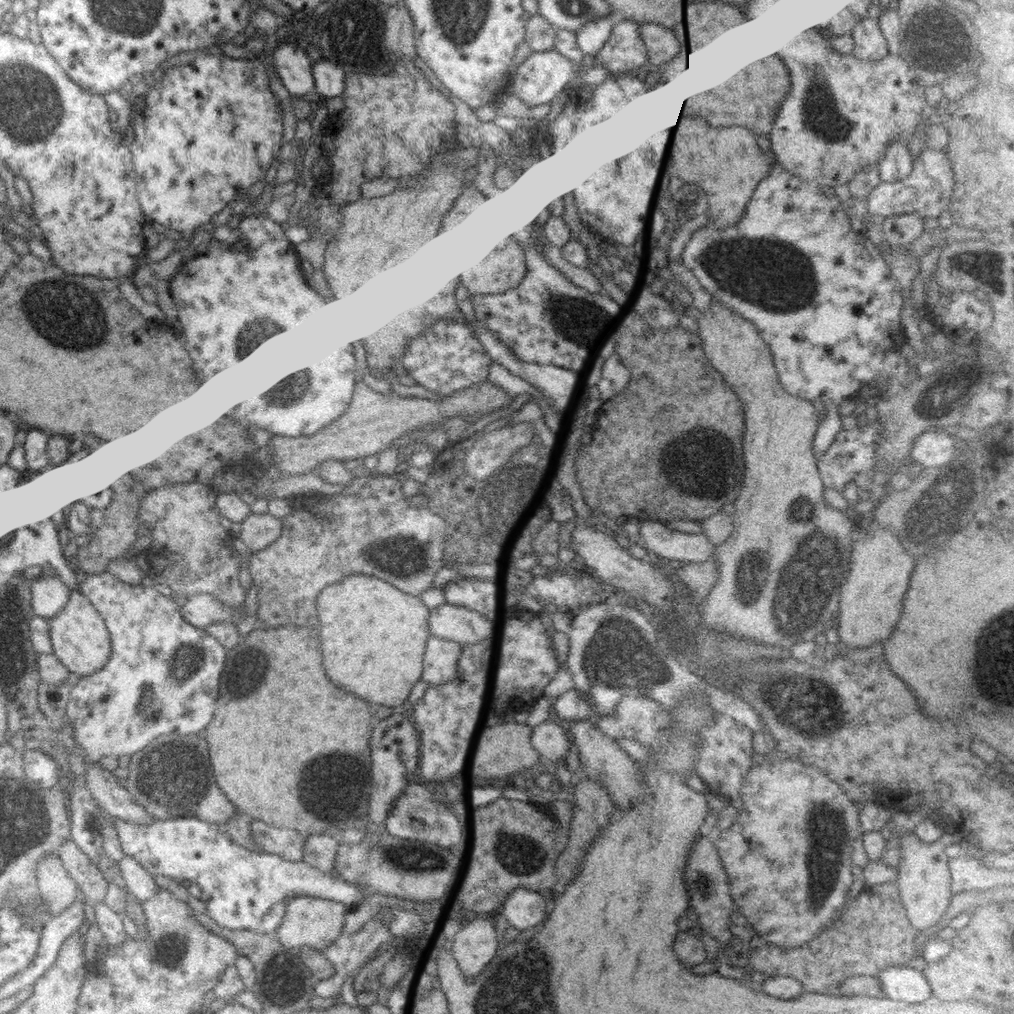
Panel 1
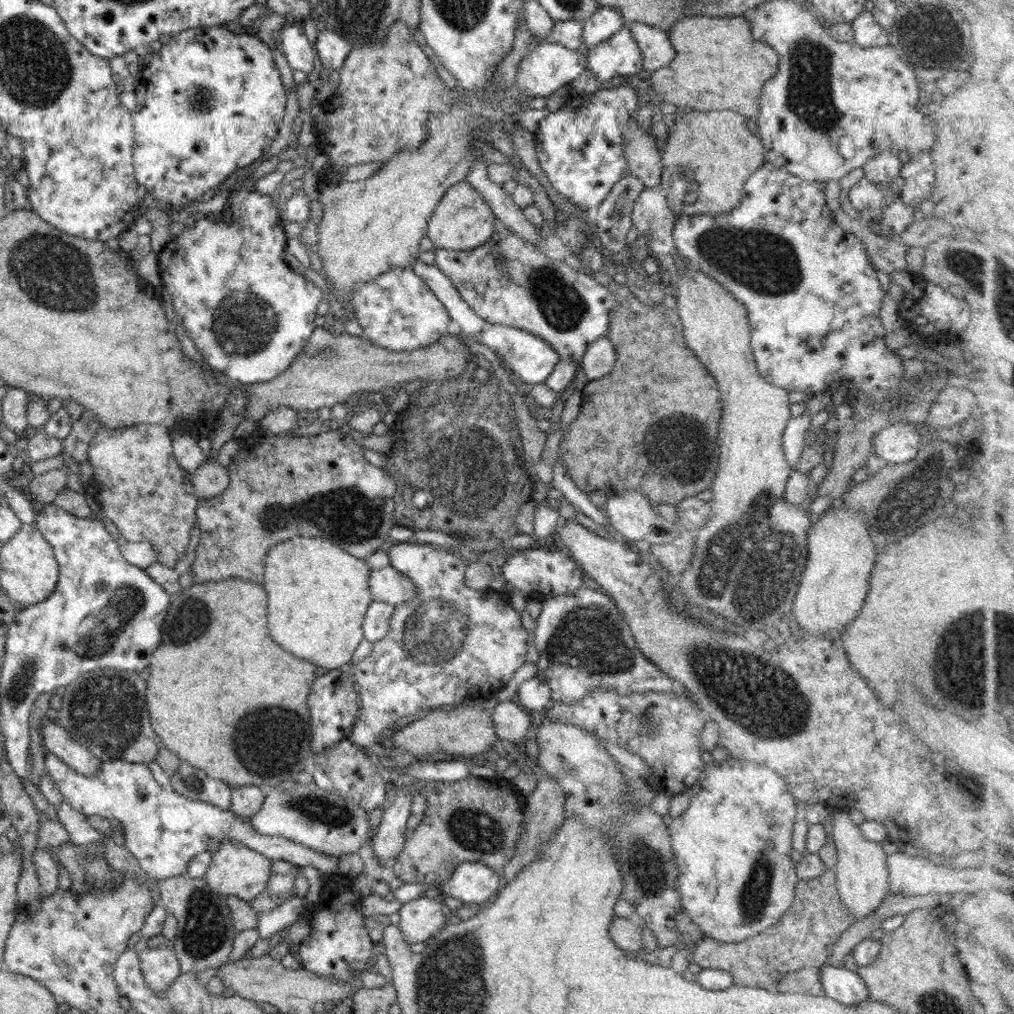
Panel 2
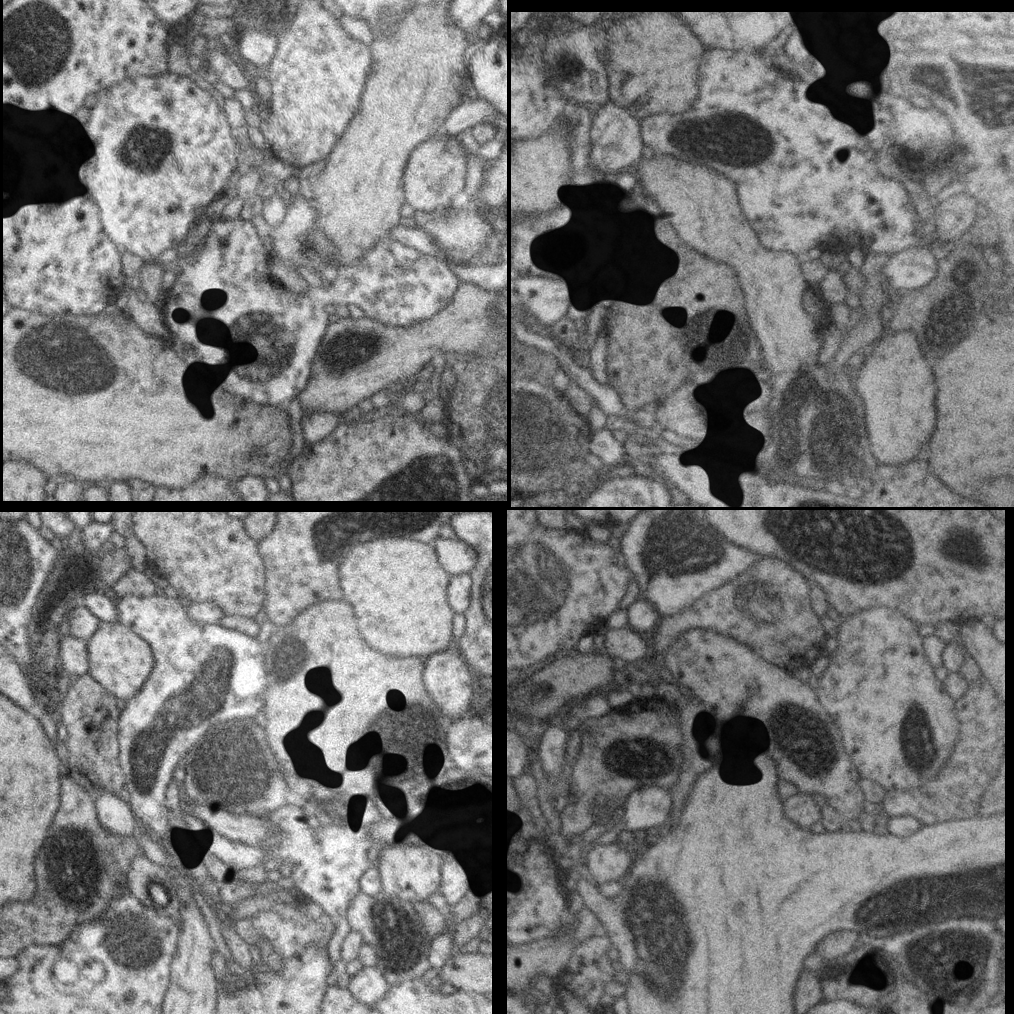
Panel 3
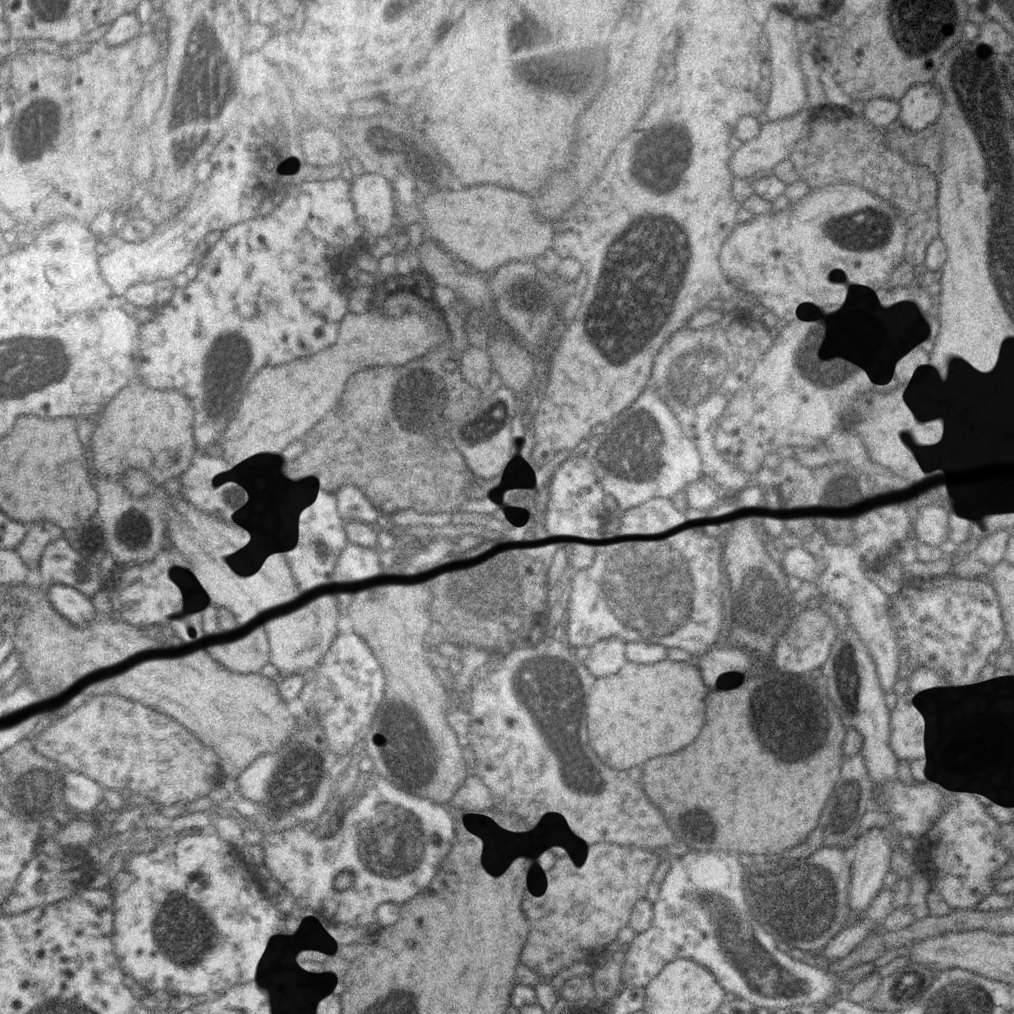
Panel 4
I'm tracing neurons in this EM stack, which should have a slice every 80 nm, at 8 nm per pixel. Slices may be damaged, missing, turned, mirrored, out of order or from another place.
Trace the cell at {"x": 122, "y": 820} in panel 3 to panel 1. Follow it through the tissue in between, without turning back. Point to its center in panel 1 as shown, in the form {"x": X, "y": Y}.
{"x": 41, "y": 769}

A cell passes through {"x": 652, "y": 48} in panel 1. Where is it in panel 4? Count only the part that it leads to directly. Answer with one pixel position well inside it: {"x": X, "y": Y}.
{"x": 42, "y": 531}

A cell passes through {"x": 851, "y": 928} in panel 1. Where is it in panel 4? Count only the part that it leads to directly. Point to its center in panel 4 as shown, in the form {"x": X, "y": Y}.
{"x": 843, "y": 147}

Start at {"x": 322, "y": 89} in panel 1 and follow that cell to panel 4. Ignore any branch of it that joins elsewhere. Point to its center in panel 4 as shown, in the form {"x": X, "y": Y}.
{"x": 82, "y": 793}

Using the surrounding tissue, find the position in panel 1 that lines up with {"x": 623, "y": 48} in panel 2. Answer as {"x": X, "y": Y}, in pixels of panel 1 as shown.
{"x": 620, "y": 46}

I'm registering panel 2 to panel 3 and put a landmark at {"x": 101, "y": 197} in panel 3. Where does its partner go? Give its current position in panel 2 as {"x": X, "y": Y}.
{"x": 140, "y": 133}

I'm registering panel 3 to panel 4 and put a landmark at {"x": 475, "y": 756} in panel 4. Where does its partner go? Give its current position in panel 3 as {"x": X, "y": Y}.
{"x": 351, "y": 422}

